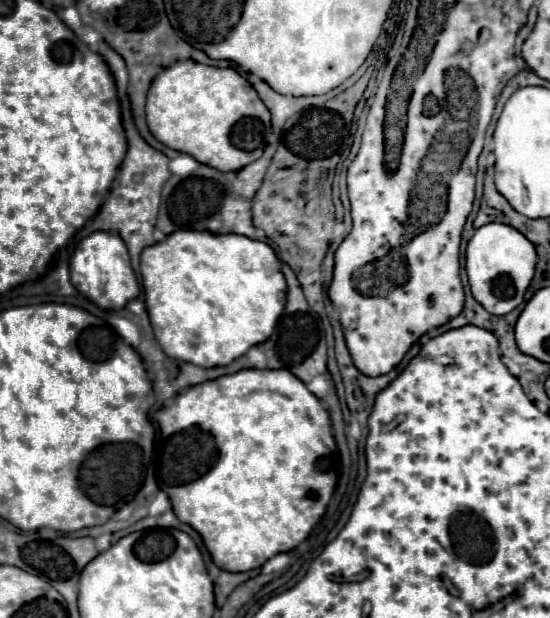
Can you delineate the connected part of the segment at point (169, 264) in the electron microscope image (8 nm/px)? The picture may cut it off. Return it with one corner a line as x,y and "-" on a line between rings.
174,231
164,241
146,247
140,255
140,275
146,295
146,309
154,335
164,353
178,361
188,361
198,367
228,365
242,357
250,347
264,343
286,305
286,279
276,267
274,249
264,243
238,233
210,233
210,231

